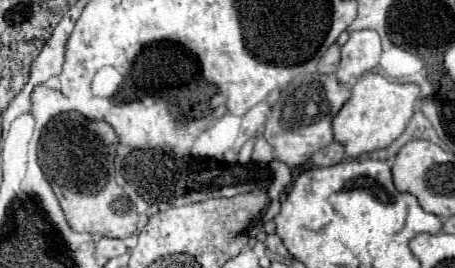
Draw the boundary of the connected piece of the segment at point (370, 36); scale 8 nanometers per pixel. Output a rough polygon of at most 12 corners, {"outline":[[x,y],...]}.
{"outline":[[363,29],[341,47],[337,79],[349,85],[379,65],[381,39]]}

